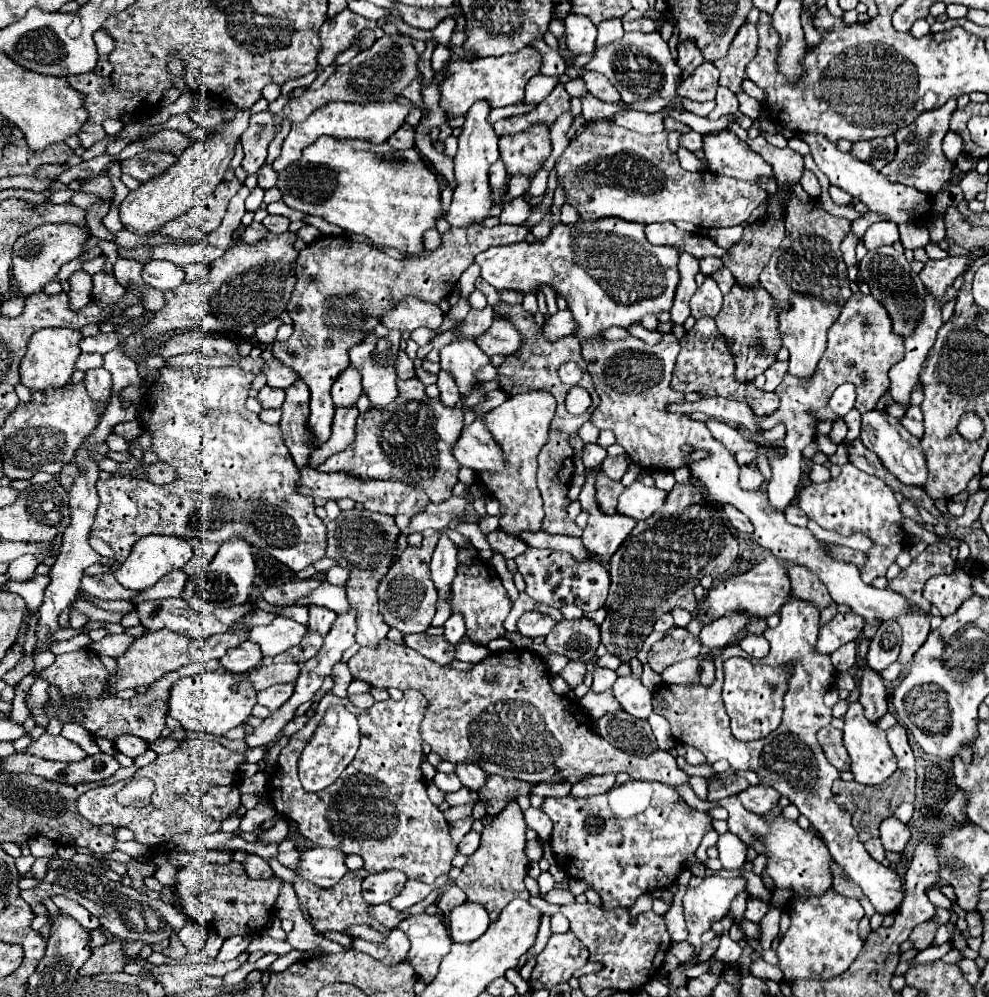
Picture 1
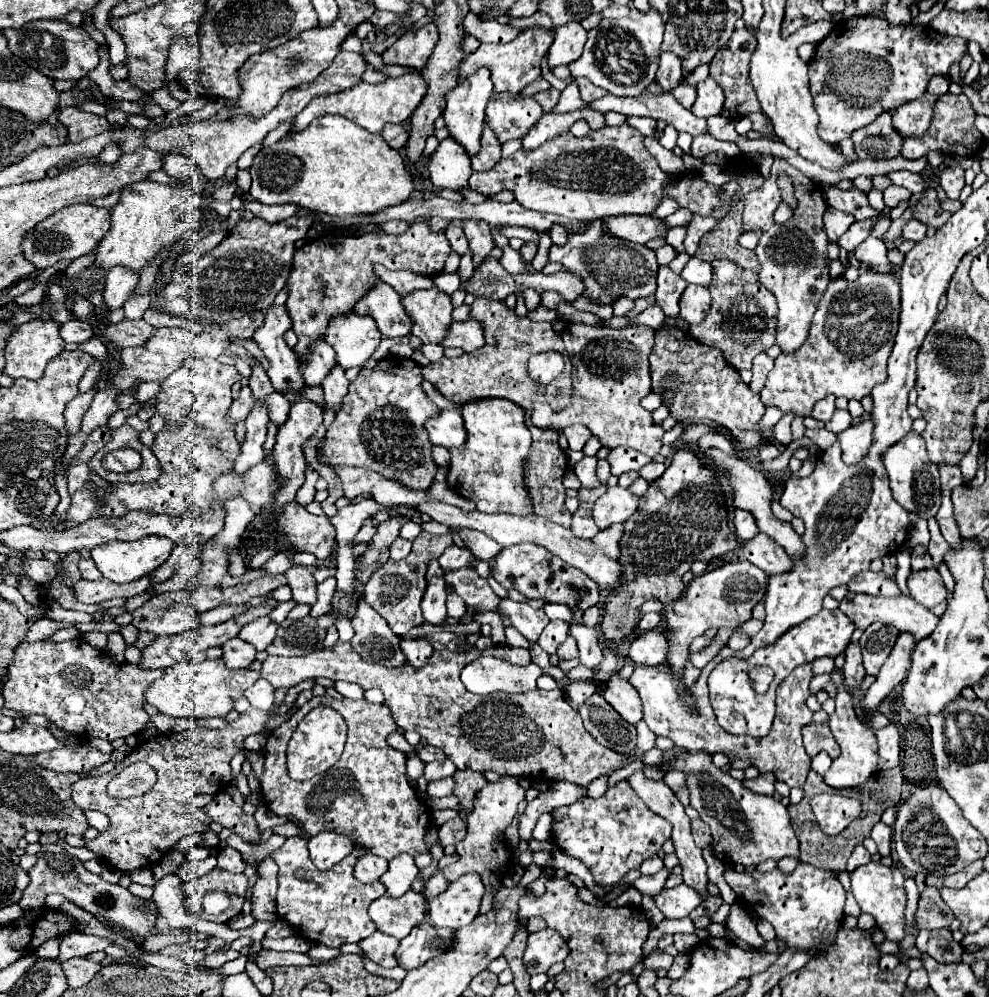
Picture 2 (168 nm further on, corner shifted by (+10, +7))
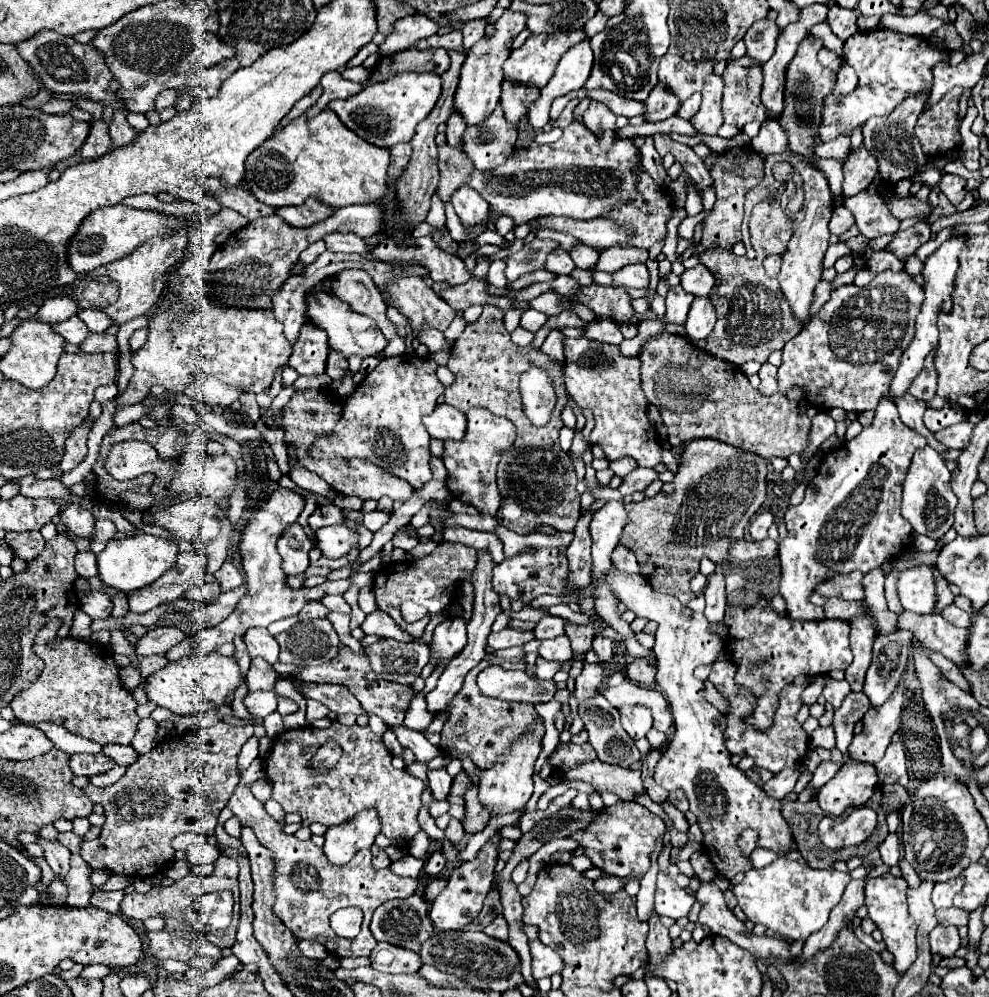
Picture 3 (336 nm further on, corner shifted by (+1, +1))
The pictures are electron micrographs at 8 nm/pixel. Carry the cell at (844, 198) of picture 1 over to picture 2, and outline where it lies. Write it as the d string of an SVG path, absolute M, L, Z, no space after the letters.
M826 186L824 188L824 198L828 202L828 206L848 212L852 214L856 220L868 220L868 218L876 218L876 210L870 208L868 198L864 192L860 192L858 188L850 188L850 190L840 190L838 186Z

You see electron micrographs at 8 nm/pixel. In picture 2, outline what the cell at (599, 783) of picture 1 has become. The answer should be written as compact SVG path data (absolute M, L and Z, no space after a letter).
M552 782L552 786L544 792L538 794L538 798L534 798L524 814L520 816L520 838L524 840L532 840L532 830L540 818L540 814L550 812L556 806L568 806L578 802L580 798L584 798L588 792L586 786L574 784L574 782Z

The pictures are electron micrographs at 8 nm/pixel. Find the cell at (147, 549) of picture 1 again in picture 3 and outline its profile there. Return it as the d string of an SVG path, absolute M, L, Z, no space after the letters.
M149 534L113 538L107 544L107 548L97 554L97 572L105 586L111 586L111 588L117 588L117 590L129 594L133 590L139 590L139 588L151 584L153 580L157 580L157 576L161 576L165 570L169 570L175 564L177 552L179 552L179 548L175 542L155 538Z

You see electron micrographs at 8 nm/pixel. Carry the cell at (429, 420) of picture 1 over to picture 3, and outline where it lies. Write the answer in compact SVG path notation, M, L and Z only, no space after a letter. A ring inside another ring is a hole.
M403 354L397 358L383 358L377 368L365 376L365 380L347 398L347 410L341 414L329 436L317 438L309 454L313 458L369 458L371 462L383 466L391 474L407 480L413 488L421 488L431 480L429 468L429 440L421 418L433 410L437 398L443 394L443 384L437 380L435 370L439 366L429 358L419 358ZM381 432L393 434L395 450L385 446ZM391 456L393 464L387 464Z

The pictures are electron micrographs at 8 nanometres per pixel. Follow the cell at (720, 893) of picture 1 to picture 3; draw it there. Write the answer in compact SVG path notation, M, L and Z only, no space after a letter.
M659 872L657 890L655 890L655 912L659 916L669 916L673 920L679 920L689 914L693 904L695 904L695 898L691 894L679 888L667 876L667 872Z

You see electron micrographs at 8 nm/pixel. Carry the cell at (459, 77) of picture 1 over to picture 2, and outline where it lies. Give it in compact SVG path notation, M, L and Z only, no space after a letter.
M528 28L522 30L510 44L482 44L474 54L468 54L460 62L458 78L468 78L476 74L476 70L488 68L494 82L494 94L518 94L524 86L528 86L540 76L540 62L542 56L548 52L552 40L554 40L552 32L542 28Z

